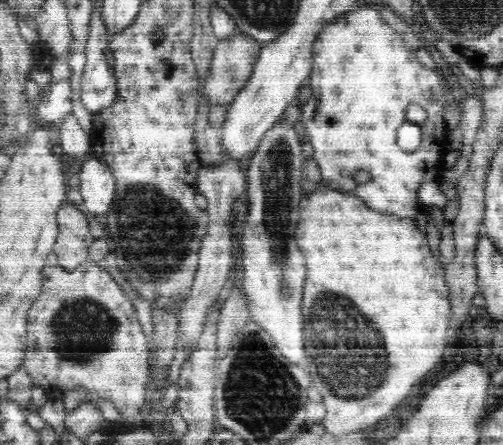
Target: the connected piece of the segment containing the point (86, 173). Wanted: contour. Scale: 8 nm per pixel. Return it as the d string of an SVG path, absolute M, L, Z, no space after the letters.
M92 157L85 161L79 173L79 191L82 195L82 210L95 218L102 218L110 211L116 193L116 178L110 167Z

